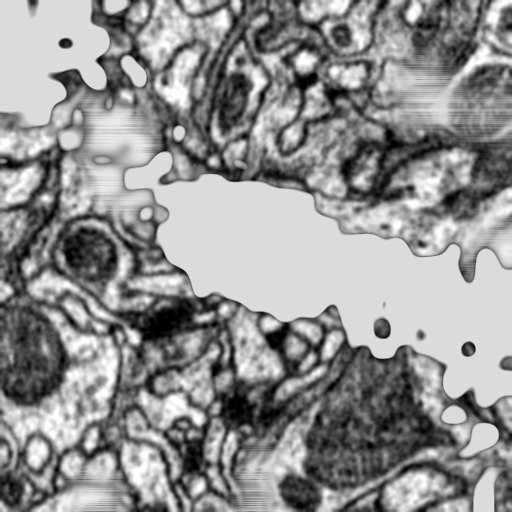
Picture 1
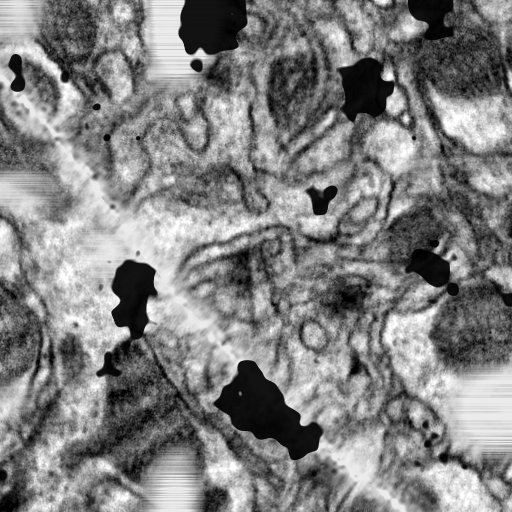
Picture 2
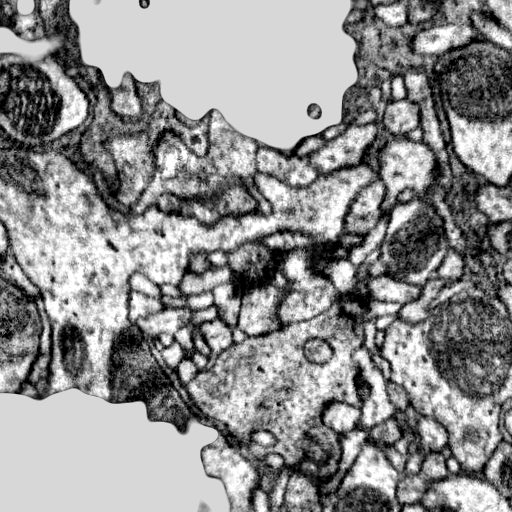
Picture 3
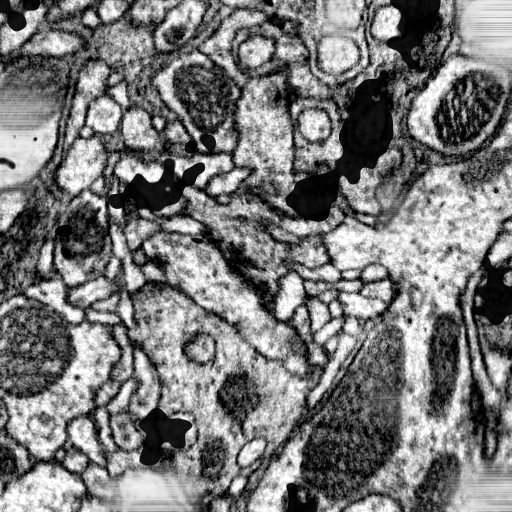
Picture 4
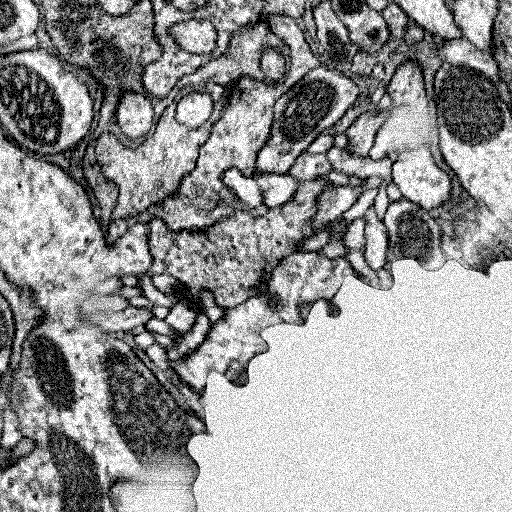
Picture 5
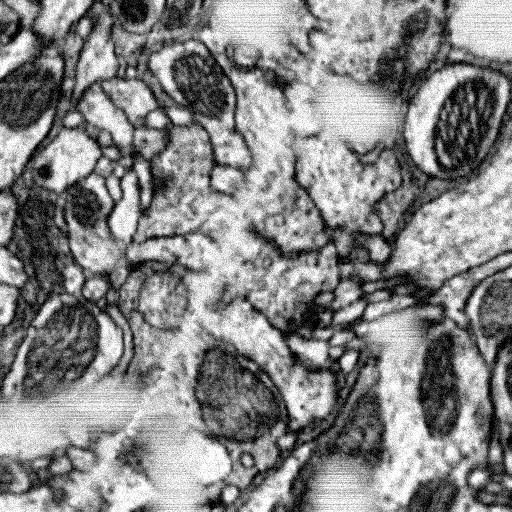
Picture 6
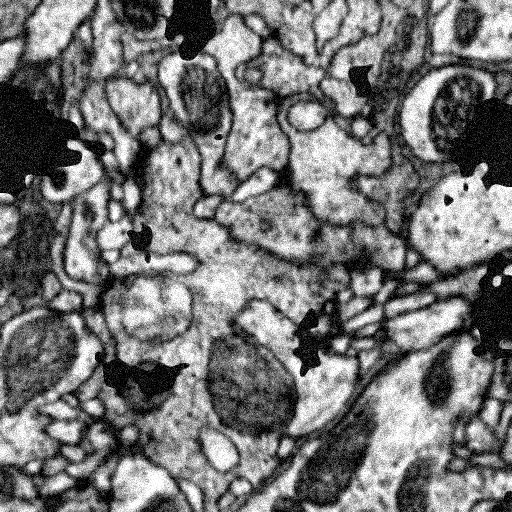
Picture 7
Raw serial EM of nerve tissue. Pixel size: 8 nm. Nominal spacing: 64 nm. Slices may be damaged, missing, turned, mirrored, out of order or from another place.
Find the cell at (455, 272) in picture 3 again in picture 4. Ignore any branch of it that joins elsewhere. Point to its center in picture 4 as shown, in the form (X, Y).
(45, 255)

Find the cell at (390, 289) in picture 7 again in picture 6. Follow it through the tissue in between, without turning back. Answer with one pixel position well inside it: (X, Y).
(352, 312)

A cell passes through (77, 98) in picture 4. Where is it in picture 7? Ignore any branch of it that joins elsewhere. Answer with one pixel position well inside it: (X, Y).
(105, 54)

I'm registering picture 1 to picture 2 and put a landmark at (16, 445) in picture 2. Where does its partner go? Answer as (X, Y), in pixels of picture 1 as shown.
(510, 436)

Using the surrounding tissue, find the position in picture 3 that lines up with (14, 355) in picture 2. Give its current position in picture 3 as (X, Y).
(15, 342)

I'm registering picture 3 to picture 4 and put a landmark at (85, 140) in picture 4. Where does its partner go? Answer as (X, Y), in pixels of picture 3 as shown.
(422, 143)

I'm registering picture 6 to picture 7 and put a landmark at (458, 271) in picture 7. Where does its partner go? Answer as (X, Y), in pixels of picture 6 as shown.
(443, 274)

